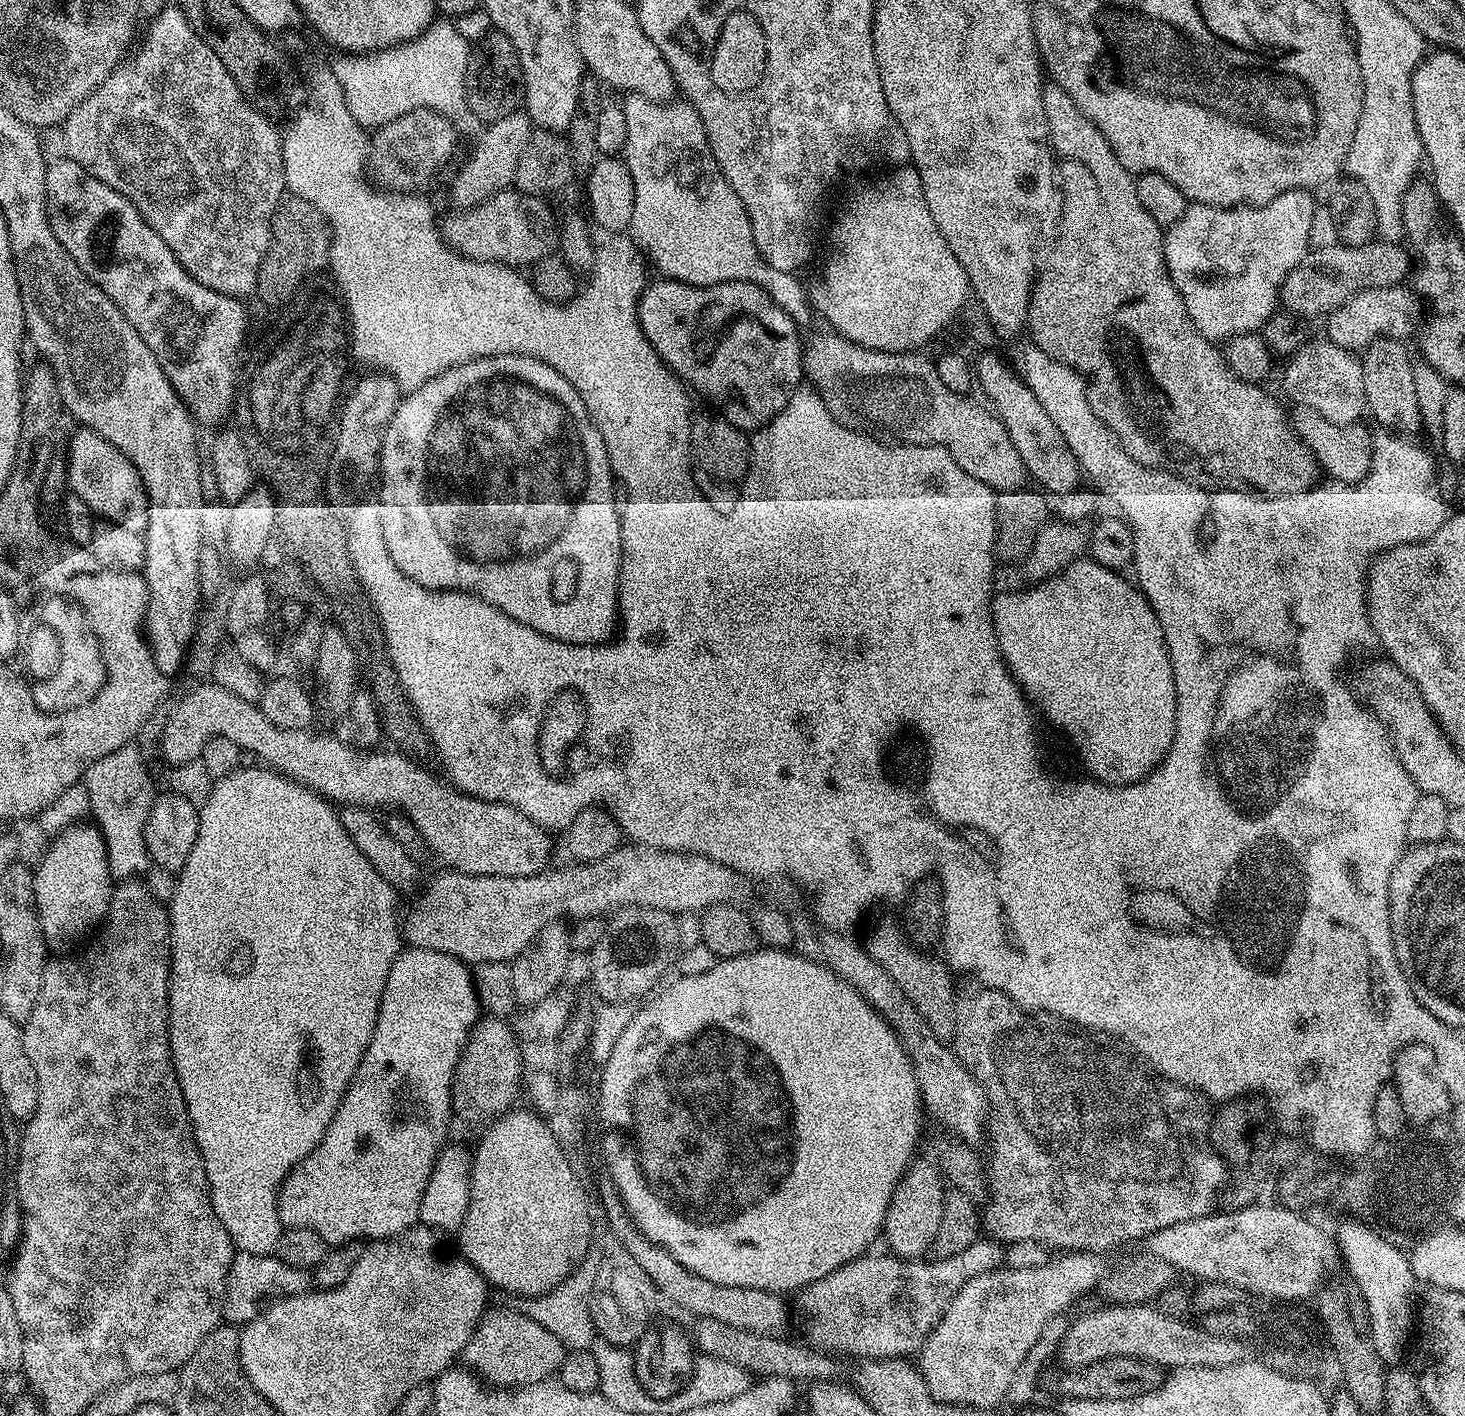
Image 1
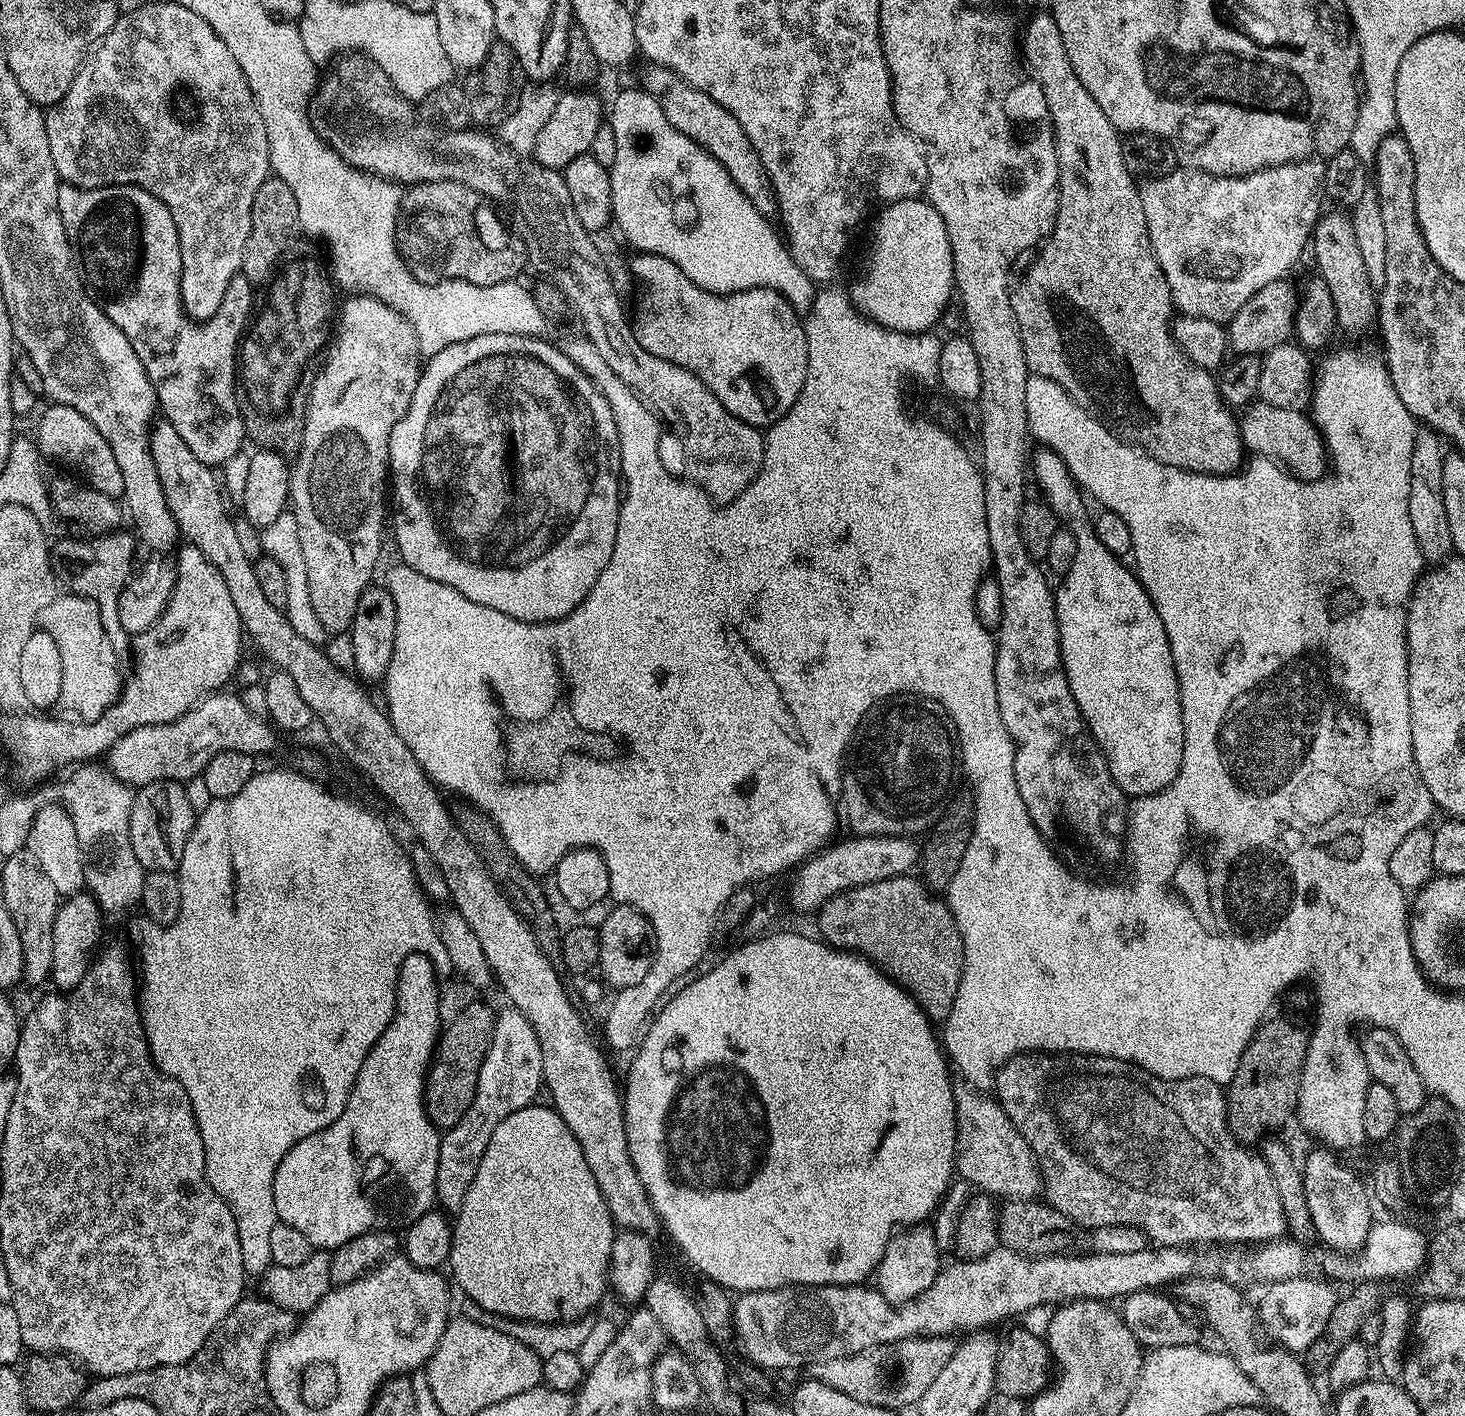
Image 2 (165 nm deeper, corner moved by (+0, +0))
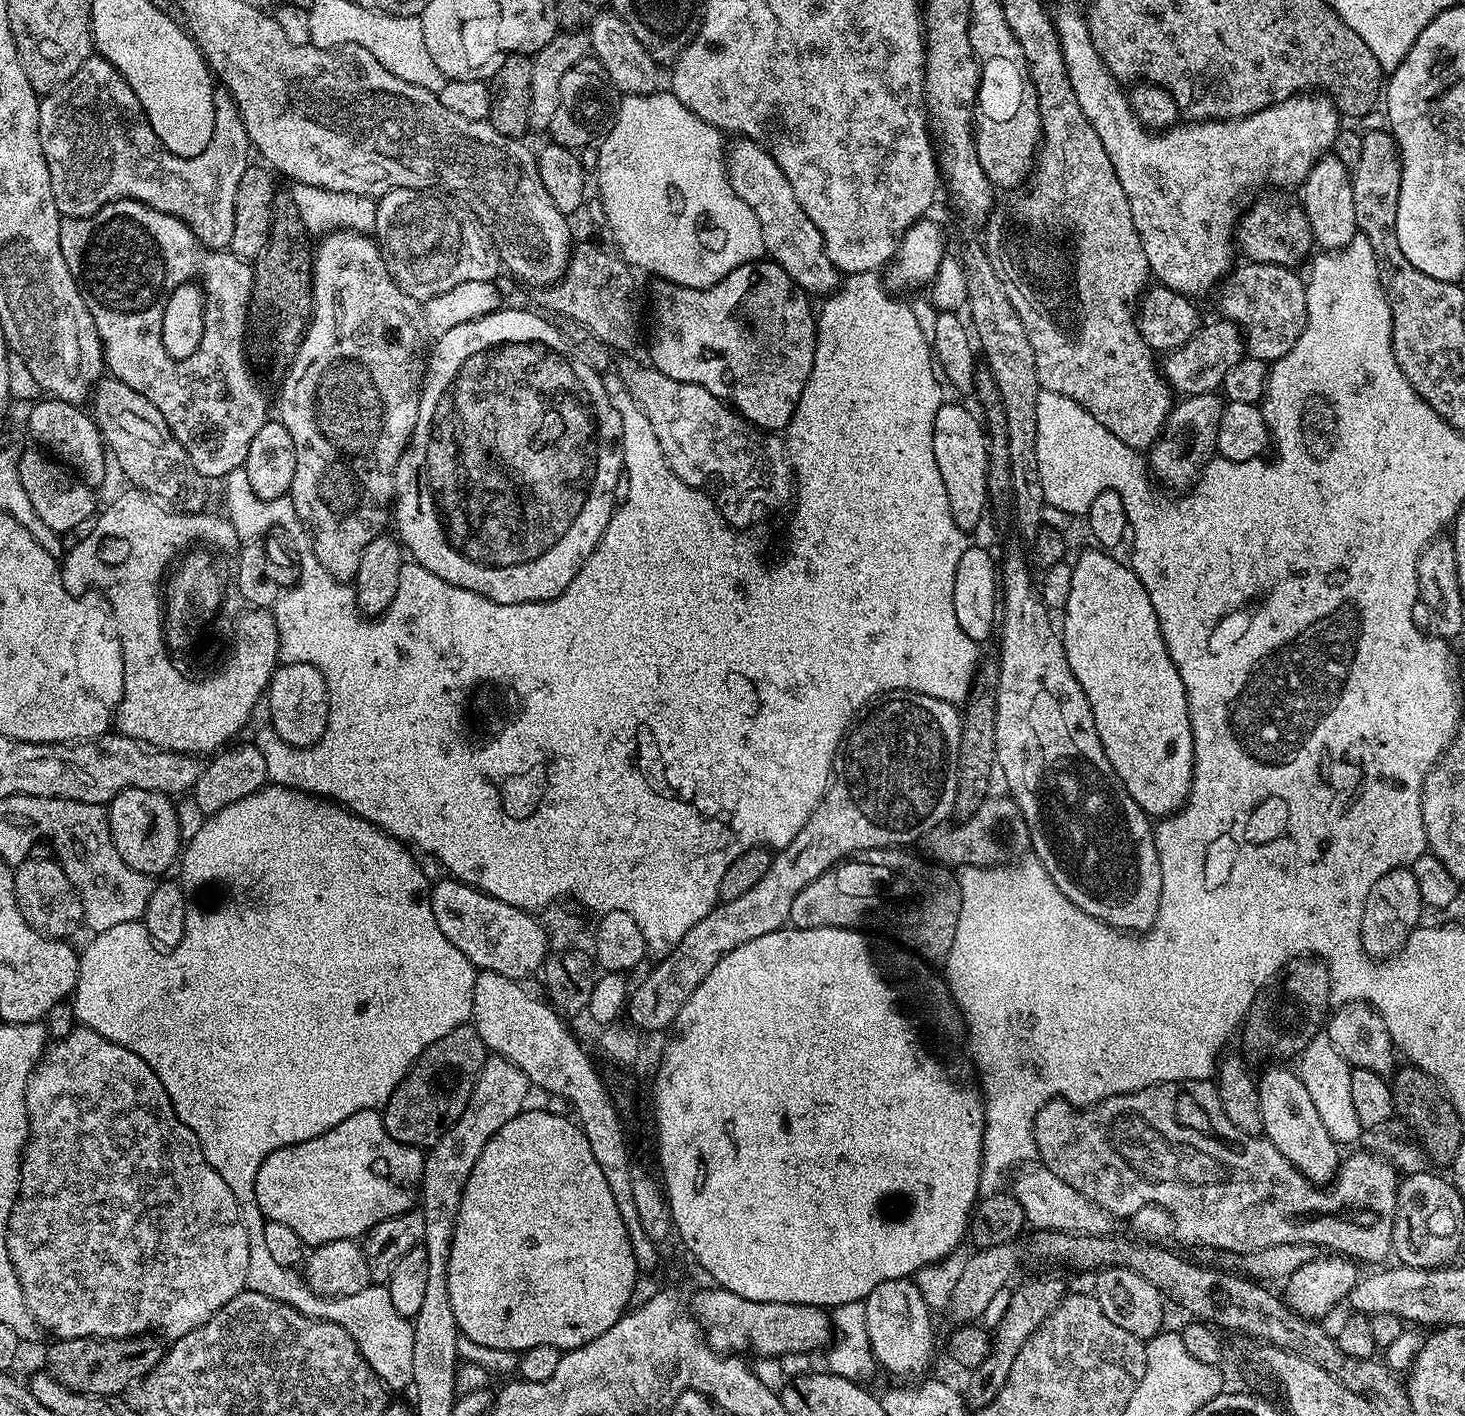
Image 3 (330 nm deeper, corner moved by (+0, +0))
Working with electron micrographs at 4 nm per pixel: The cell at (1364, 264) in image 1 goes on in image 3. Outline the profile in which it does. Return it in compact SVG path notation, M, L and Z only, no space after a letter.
M1216 318L1213 324L1205 323L1190 342L1167 353L1162 360L1162 375L1173 393L1181 397L1216 392L1226 378L1226 370L1245 355L1244 333L1231 320Z

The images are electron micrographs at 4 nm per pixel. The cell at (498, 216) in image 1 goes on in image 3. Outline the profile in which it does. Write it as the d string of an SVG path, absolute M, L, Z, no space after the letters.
M395 188L384 193L376 200L374 239L396 285L421 302L462 282L495 281L502 272L498 250L480 219L436 190Z

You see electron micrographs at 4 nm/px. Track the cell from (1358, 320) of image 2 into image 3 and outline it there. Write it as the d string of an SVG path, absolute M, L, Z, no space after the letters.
M1325 154L1314 162L1310 174L1302 185L1304 200L1302 207L1310 222L1312 239L1321 249L1335 250L1345 248L1356 235L1356 219L1354 218L1354 190L1352 174L1349 168L1336 156Z

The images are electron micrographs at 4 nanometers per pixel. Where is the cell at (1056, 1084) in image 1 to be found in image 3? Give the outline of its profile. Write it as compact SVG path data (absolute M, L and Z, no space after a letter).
M1165 1080L1162 1084L1151 1084L1148 1088L1143 1088L1137 1092L1131 1092L1130 1094L1118 1094L1117 1096L1111 1096L1106 1098L1102 1102L1093 1104L1083 1110L1077 1110L1072 1107L1071 1104L1066 1100L1054 1099L1047 1101L1042 1110L1036 1115L1036 1120L1032 1124L1032 1137L1036 1139L1036 1155L1038 1157L1039 1163L1050 1169L1054 1174L1058 1174L1058 1178L1062 1178L1062 1182L1066 1182L1070 1186L1074 1186L1074 1190L1078 1190L1082 1194L1086 1194L1086 1198L1090 1198L1094 1202L1098 1202L1098 1206L1102 1206L1107 1210L1107 1212L1112 1213L1113 1216L1117 1218L1131 1218L1135 1215L1136 1212L1139 1212L1140 1209L1144 1206L1150 1206L1151 1204L1157 1204L1160 1207L1164 1207L1165 1210L1173 1216L1173 1226L1175 1228L1175 1239L1185 1240L1188 1244L1201 1244L1204 1248L1221 1248L1224 1252L1236 1252L1235 1254L1243 1254L1245 1252L1257 1252L1262 1250L1266 1246L1282 1246L1283 1244L1310 1244L1313 1246L1319 1246L1324 1250L1331 1250L1336 1254L1343 1254L1353 1261L1361 1262L1360 1260L1365 1260L1366 1263L1372 1264L1368 1266L1380 1266L1385 1263L1384 1260L1387 1256L1391 1257L1393 1255L1392 1251L1392 1235L1394 1234L1394 1214L1396 1213L1396 1185L1398 1183L1398 1172L1397 1169L1393 1168L1391 1164L1387 1164L1386 1161L1379 1159L1372 1155L1371 1152L1366 1152L1363 1150L1356 1150L1356 1153L1353 1156L1345 1155L1343 1157L1340 1170L1336 1174L1334 1183L1331 1186L1317 1186L1311 1184L1311 1182L1302 1175L1294 1165L1287 1160L1282 1158L1282 1154L1278 1154L1278 1150L1274 1147L1270 1141L1265 1138L1263 1135L1251 1136L1246 1134L1238 1126L1234 1126L1234 1122L1230 1122L1230 1118L1226 1118L1226 1110L1222 1110L1222 1102L1218 1098L1216 1093L1216 1086L1212 1080Z

